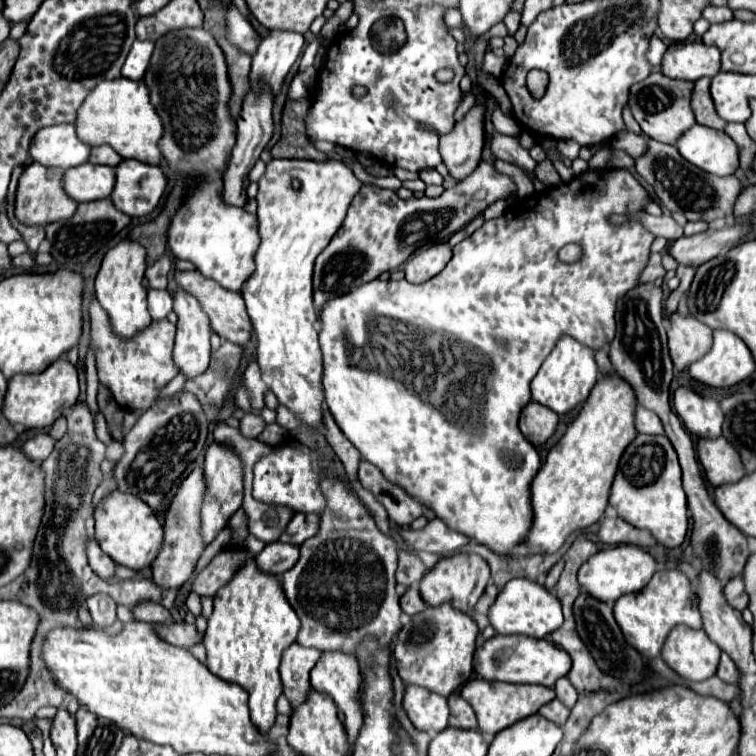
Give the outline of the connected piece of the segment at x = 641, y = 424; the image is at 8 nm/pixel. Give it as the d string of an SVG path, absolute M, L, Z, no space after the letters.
M645 406L635 408L635 428L641 434L663 434L659 416L655 412L647 410Z

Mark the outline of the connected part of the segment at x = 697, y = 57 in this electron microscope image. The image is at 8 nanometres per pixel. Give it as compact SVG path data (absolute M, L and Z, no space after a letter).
M675 42L667 48L661 72L667 78L695 82L703 76L713 78L719 72L719 48L703 42Z

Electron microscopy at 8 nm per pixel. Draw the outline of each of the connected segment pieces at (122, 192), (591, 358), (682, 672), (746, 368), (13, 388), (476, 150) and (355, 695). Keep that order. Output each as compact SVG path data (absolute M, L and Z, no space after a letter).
M123 160L115 172L117 184L111 194L113 204L133 218L151 214L167 188L165 170L139 160Z
M561 336L553 352L543 362L541 370L531 382L531 394L535 402L549 406L557 414L565 414L577 404L585 402L599 380L599 370L595 364L595 350L579 344L571 336Z
M677 626L669 634L661 656L679 676L699 682L717 672L721 648L709 640L705 630Z
M727 330L713 332L711 350L689 366L689 374L709 386L727 388L733 386L755 370L755 360L743 340Z
M67 358L55 360L45 372L37 376L15 376L9 380L9 392L5 396L3 416L13 424L23 424L27 428L49 428L63 410L71 408L79 396L77 366Z
M473 106L463 122L457 122L449 134L441 136L439 152L443 164L455 180L467 178L481 162L481 152L485 144L483 110L483 106Z
M335 652L335 654L321 654L321 658L317 660L315 668L311 670L311 686L313 690L327 694L333 698L333 702L337 704L337 708L345 714L345 728L347 728L347 736L349 742L353 746L357 732L361 728L361 720L363 720L363 710L361 710L361 672L359 672L359 662L343 652Z

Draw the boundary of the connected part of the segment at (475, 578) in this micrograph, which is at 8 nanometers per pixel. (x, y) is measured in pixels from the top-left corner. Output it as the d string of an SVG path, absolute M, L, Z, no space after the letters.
M461 552L461 554L439 560L435 564L435 568L423 576L419 588L421 588L421 598L429 606L441 606L441 604L449 602L455 610L469 614L469 612L473 612L477 600L483 596L487 582L489 582L489 566L487 566L487 562L477 554Z

